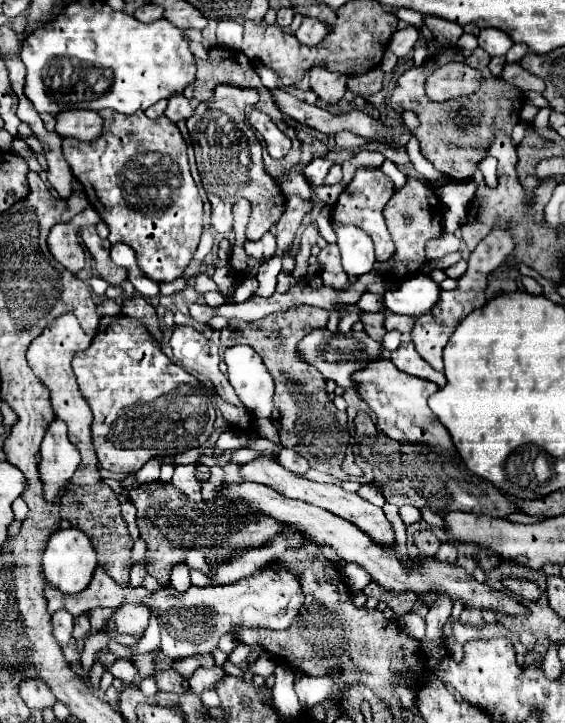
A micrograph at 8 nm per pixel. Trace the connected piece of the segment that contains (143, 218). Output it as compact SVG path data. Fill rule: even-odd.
M101 109L103 133L95 141L63 139L63 157L69 163L75 179L81 183L89 205L101 215L109 227L109 241L125 243L135 251L137 265L151 281L175 281L183 275L189 265L199 237L203 233L203 201L197 193L195 181L189 173L187 163L187 143L181 137L177 125L173 125L165 115L155 121L145 113L113 113L111 109Z

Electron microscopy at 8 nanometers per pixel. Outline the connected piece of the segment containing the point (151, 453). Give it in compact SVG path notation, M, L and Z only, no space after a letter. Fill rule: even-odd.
M103 317L87 351L77 353L73 371L81 395L93 413L93 445L103 469L113 473L137 473L151 457L175 457L187 449L203 447L213 431L215 409L209 389L185 369L169 361L149 331L133 317Z

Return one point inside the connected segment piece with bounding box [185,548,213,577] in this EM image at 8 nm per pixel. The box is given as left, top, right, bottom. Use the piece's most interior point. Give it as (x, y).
(195, 558)

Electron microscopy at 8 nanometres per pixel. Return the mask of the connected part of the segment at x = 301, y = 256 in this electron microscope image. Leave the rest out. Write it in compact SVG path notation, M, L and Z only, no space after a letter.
M307 225L307 227L303 229L303 233L301 233L299 251L297 251L297 257L295 257L297 269L295 269L295 273L291 275L297 283L303 283L303 273L307 271L307 259L309 259L309 255L311 255L311 249L317 245L319 237L321 237L321 235L319 235L319 229L317 229L315 225Z

